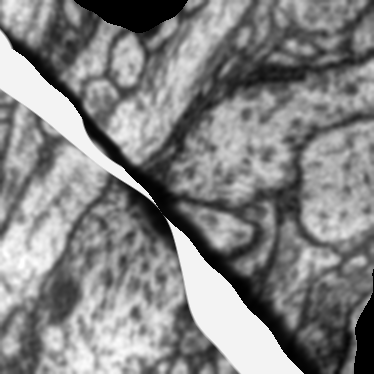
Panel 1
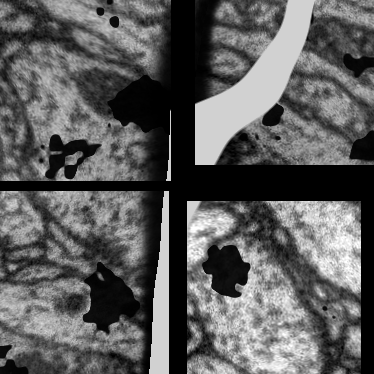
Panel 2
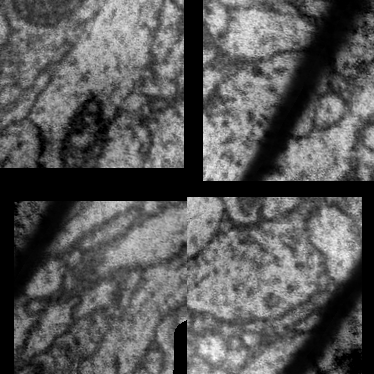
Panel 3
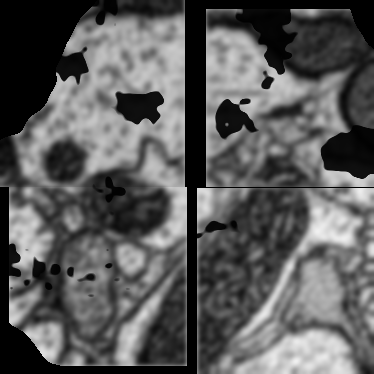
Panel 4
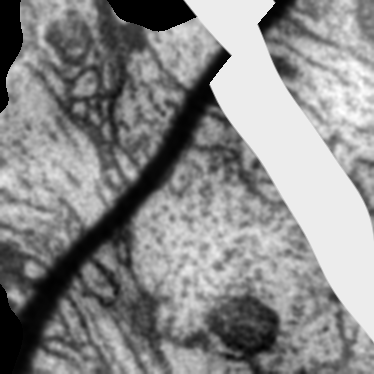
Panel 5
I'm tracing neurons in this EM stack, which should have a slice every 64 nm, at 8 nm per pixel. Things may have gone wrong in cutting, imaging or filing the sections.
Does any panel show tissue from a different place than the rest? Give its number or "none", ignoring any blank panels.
4

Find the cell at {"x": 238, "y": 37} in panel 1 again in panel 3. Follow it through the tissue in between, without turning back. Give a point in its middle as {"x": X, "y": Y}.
{"x": 234, "y": 358}

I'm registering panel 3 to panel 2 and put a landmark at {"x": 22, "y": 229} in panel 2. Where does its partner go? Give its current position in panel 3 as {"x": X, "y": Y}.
{"x": 253, "y": 30}

